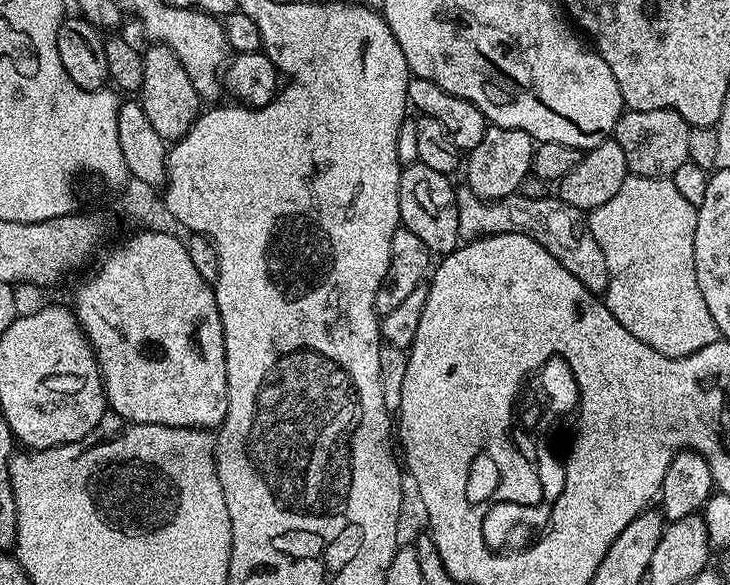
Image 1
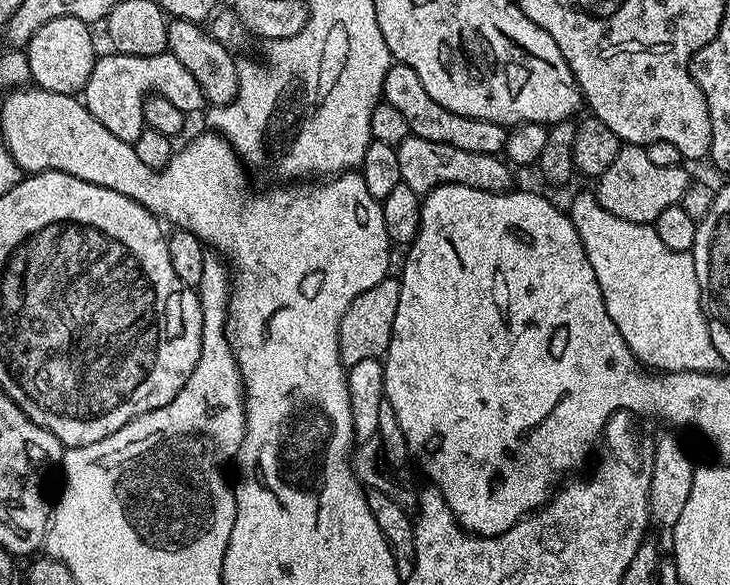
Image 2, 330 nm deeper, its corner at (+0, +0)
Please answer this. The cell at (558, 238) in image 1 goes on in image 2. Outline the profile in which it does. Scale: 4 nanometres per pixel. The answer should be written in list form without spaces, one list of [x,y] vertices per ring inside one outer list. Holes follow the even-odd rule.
[[[411,134],[395,150],[398,154],[400,183],[421,194],[433,192],[443,184],[470,186],[483,192],[503,192],[513,187],[513,169],[500,156],[473,154],[471,150],[458,150],[458,146],[446,146],[446,142],[430,142]]]

